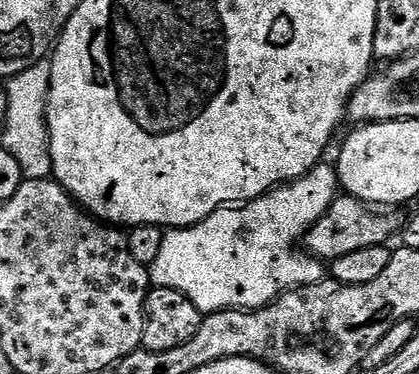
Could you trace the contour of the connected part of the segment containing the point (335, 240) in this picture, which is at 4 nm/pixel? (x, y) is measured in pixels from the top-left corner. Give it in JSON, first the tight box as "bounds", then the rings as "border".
{"bounds":[303,193,403,261],"border":[[[344,193],[338,194],[336,201],[331,205],[331,209],[327,209],[327,213],[323,213],[323,217],[319,217],[319,221],[315,221],[315,225],[303,240],[303,247],[313,258],[322,261],[332,261],[339,257],[347,257],[347,253],[355,253],[359,249],[367,249],[368,247],[380,247],[388,244],[389,238],[393,234],[400,232],[403,227],[402,216],[397,216],[398,212],[393,209],[374,209],[372,206],[366,205],[362,199],[357,199],[353,195]]]}

